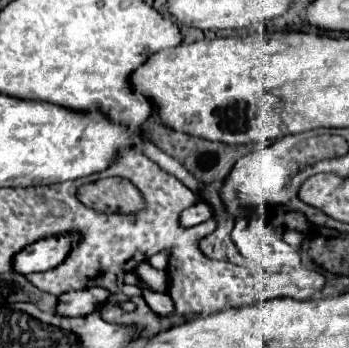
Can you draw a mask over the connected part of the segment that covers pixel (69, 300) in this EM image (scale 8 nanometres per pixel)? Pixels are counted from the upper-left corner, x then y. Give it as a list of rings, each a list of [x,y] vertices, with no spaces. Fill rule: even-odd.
[[[89,288],[83,292],[69,292],[59,296],[57,314],[65,316],[89,316],[99,310],[99,304],[107,302],[109,292],[105,288]]]

